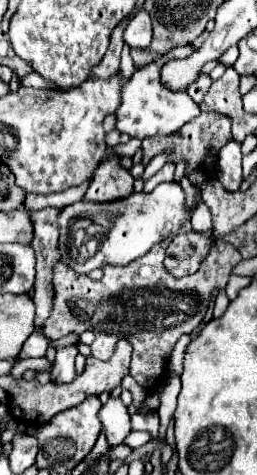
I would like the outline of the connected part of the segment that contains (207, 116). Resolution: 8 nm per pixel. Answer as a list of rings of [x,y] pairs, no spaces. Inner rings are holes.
[[[210,111],[210,113],[200,113],[198,117],[194,117],[190,123],[186,123],[184,127],[180,127],[174,135],[166,135],[166,137],[162,137],[162,135],[154,135],[154,139],[144,139],[142,141],[142,149],[144,149],[144,165],[154,157],[154,155],[158,155],[160,151],[172,151],[174,155],[172,155],[172,163],[176,163],[176,161],[180,161],[180,159],[186,159],[188,163],[190,163],[190,167],[188,167],[188,171],[190,169],[194,169],[194,167],[198,167],[198,165],[202,165],[202,161],[204,161],[204,153],[206,153],[206,149],[212,145],[214,147],[214,151],[218,151],[228,139],[232,137],[232,133],[230,133],[230,117],[226,117],[226,115],[222,115],[222,113],[218,113],[218,111]]]

